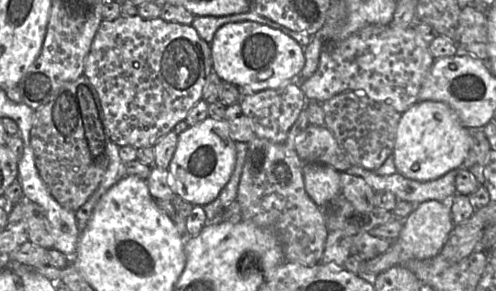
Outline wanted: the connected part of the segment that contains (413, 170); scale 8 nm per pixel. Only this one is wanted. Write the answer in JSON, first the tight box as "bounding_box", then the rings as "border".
{"bounding_box":[393,101,471,182],"border":[[[417,101],[401,114],[393,149],[394,164],[402,176],[421,182],[461,169],[471,146],[471,132],[445,103]]]}

